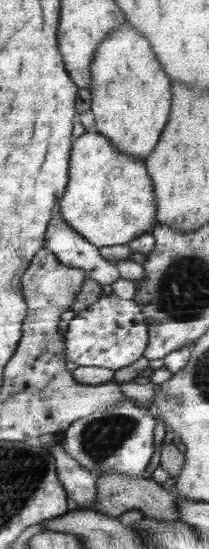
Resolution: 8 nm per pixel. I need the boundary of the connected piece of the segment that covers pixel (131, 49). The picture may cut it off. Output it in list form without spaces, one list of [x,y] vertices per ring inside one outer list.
[[[126,23],[114,29],[114,33],[109,33],[104,38],[100,49],[96,49],[96,59],[91,65],[91,79],[89,92],[92,104],[89,111],[93,115],[93,131],[107,136],[116,151],[142,160],[146,158],[159,141],[160,131],[164,129],[164,123],[168,119],[168,107],[170,107],[170,81],[162,73],[146,39],[140,37]]]

